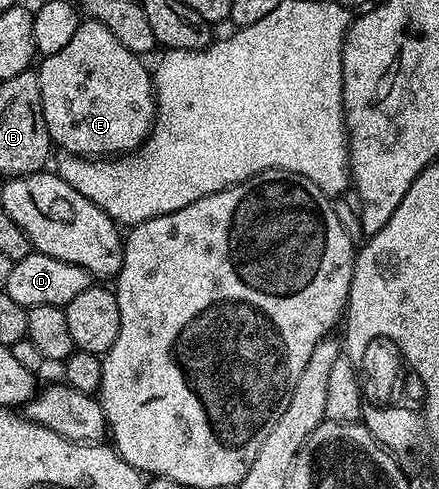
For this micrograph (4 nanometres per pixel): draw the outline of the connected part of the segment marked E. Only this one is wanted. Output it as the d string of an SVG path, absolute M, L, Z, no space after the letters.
M92 20L82 21L80 28L71 36L71 40L60 52L44 55L40 59L35 73L39 80L39 92L41 93L41 103L43 104L43 120L47 124L47 132L54 147L62 146L65 154L79 154L82 156L120 156L130 153L137 149L144 142L145 137L149 134L149 129L153 127L153 119L157 116L157 100L153 93L153 80L151 77L150 67L145 67L138 55L131 53L103 24Z

